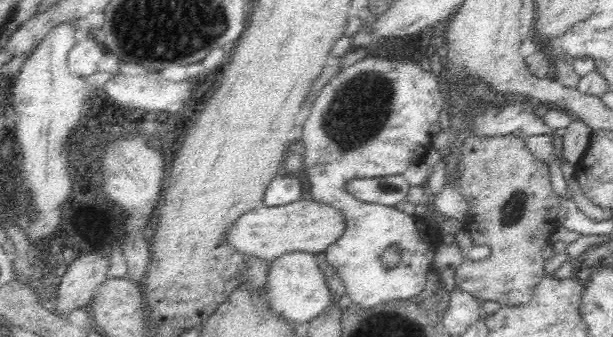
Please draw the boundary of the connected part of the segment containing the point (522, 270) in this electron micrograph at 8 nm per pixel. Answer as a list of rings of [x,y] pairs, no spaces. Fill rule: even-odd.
[[[470,135],[464,139],[458,157],[458,179],[456,188],[470,204],[469,217],[463,225],[472,236],[474,245],[486,245],[491,250],[483,260],[464,260],[455,269],[456,288],[468,292],[481,301],[495,301],[504,306],[524,305],[536,290],[542,277],[545,259],[541,251],[549,245],[549,238],[556,231],[561,195],[557,195],[551,184],[548,164],[540,162],[525,146],[521,137],[508,135]]]

